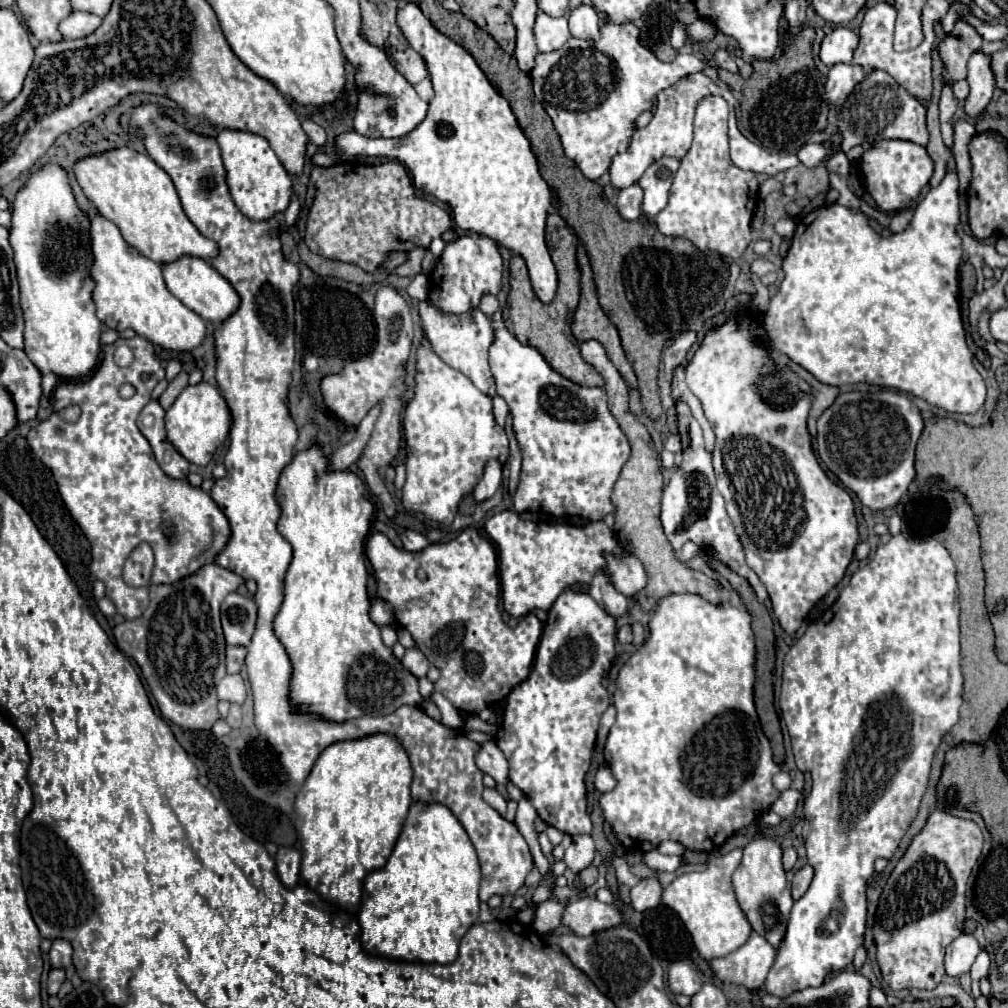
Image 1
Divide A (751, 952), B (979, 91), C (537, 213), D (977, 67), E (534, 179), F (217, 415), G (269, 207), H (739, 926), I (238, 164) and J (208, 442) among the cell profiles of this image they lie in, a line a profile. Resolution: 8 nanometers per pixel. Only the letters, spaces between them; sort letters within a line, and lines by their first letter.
A
B D
C E
F J
G I
H

